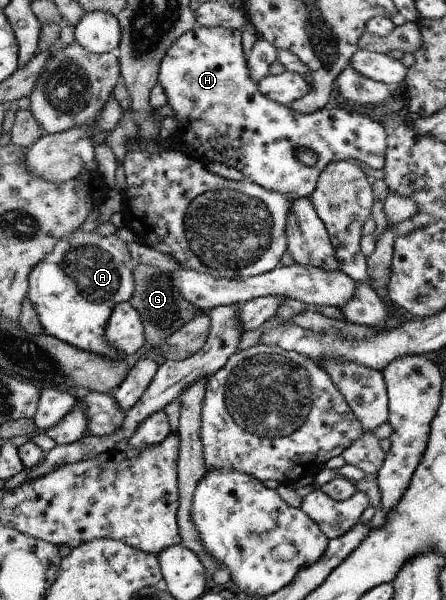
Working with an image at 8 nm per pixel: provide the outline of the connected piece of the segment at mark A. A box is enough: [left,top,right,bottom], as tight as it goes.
[27,230,136,360]

